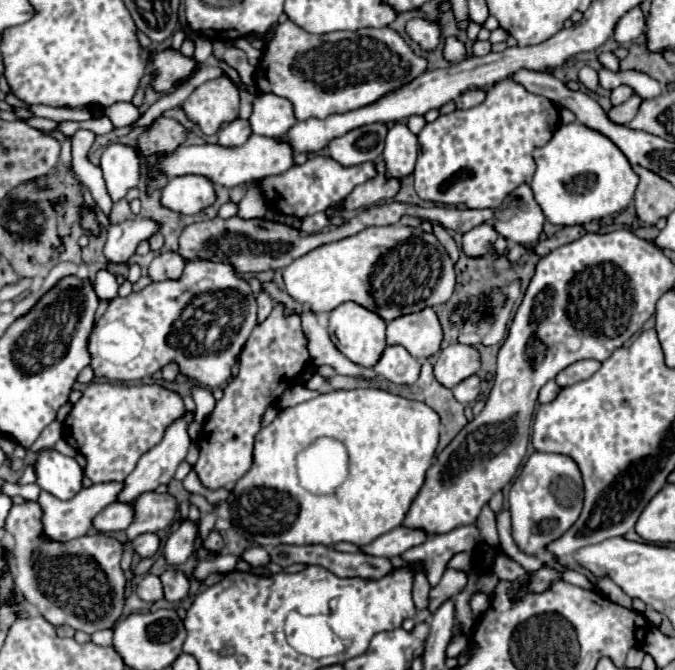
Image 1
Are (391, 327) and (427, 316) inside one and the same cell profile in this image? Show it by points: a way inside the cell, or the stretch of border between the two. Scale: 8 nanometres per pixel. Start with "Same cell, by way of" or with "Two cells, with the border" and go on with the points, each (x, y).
Same cell, by way of (408, 329)

